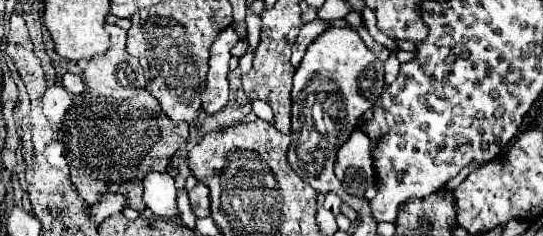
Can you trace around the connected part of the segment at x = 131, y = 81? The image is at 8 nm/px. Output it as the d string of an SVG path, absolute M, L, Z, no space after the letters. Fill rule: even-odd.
M106 24L106 30L110 34L110 48L106 50L106 54L102 56L94 56L94 60L88 62L88 66L82 72L82 80L84 84L100 94L100 96L114 96L114 98L130 98L134 96L140 88L146 86L146 78L144 78L144 70L138 62L138 58L130 56L126 52L126 30L122 30L116 24Z

